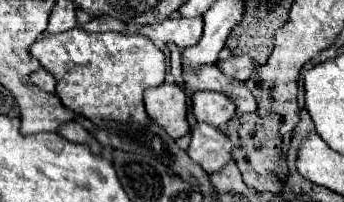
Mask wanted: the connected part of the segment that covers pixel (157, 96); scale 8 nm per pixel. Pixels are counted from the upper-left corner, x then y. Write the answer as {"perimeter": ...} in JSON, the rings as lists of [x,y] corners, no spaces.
{"perimeter":[[[162,83],[144,91],[144,105],[152,121],[162,125],[170,137],[178,139],[188,133],[186,95],[178,83]]]}

